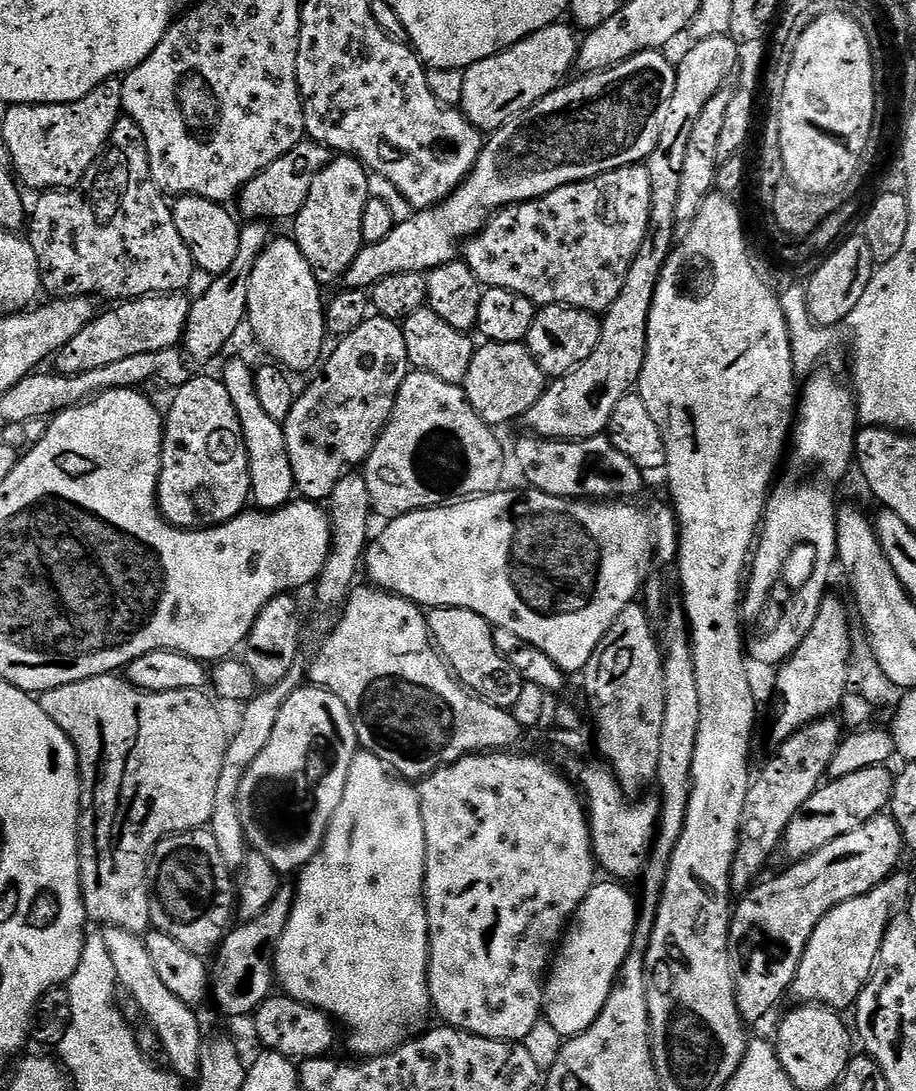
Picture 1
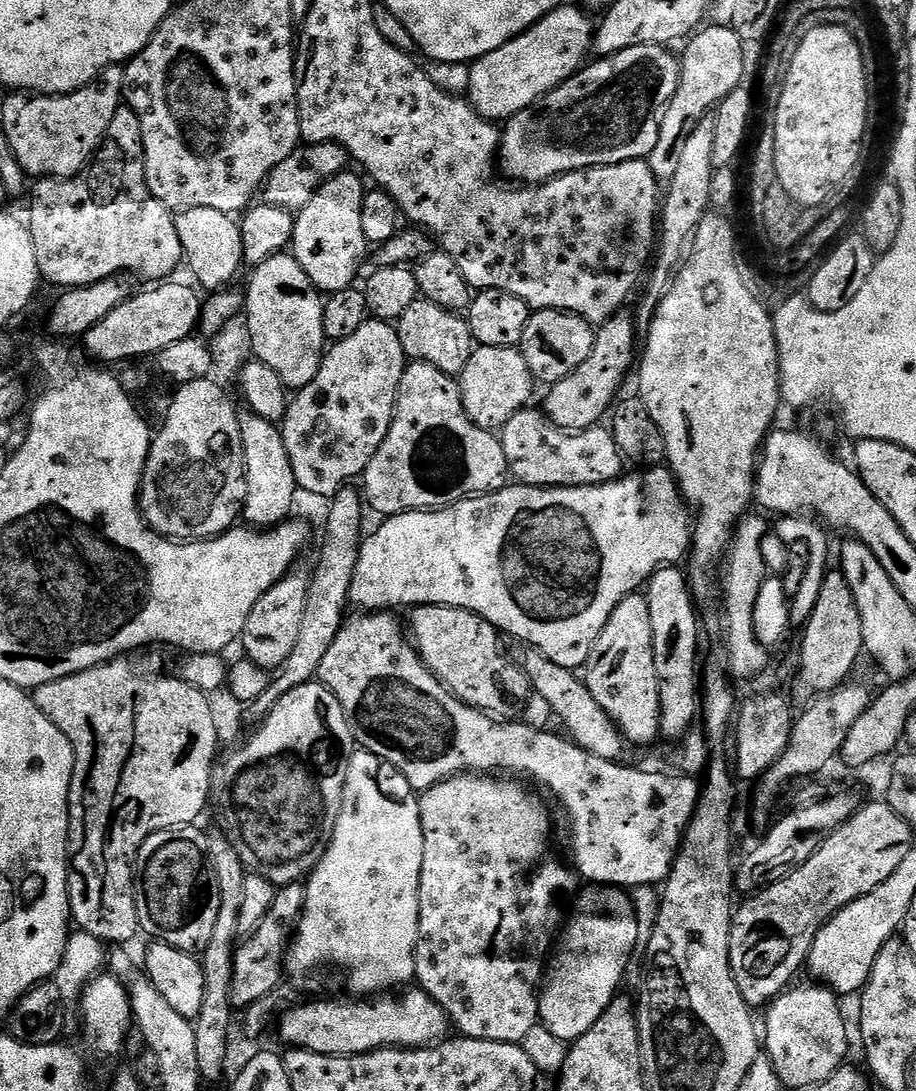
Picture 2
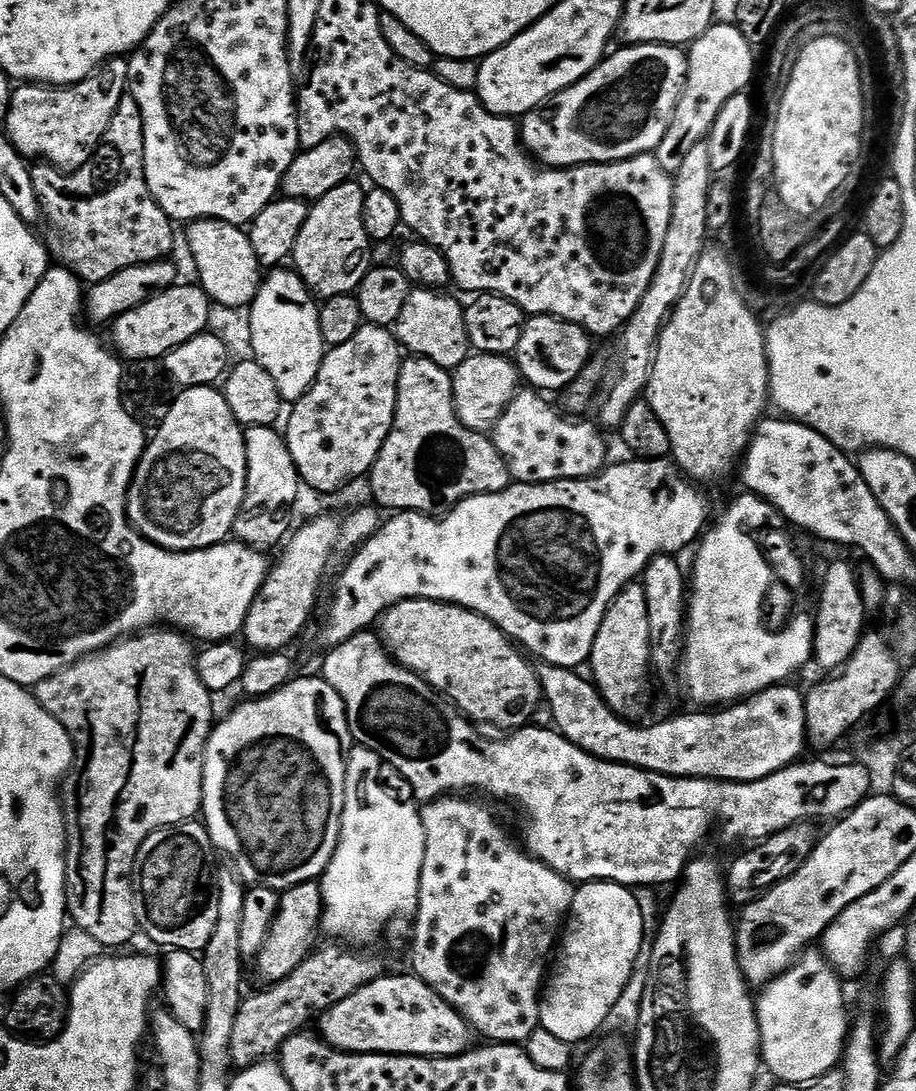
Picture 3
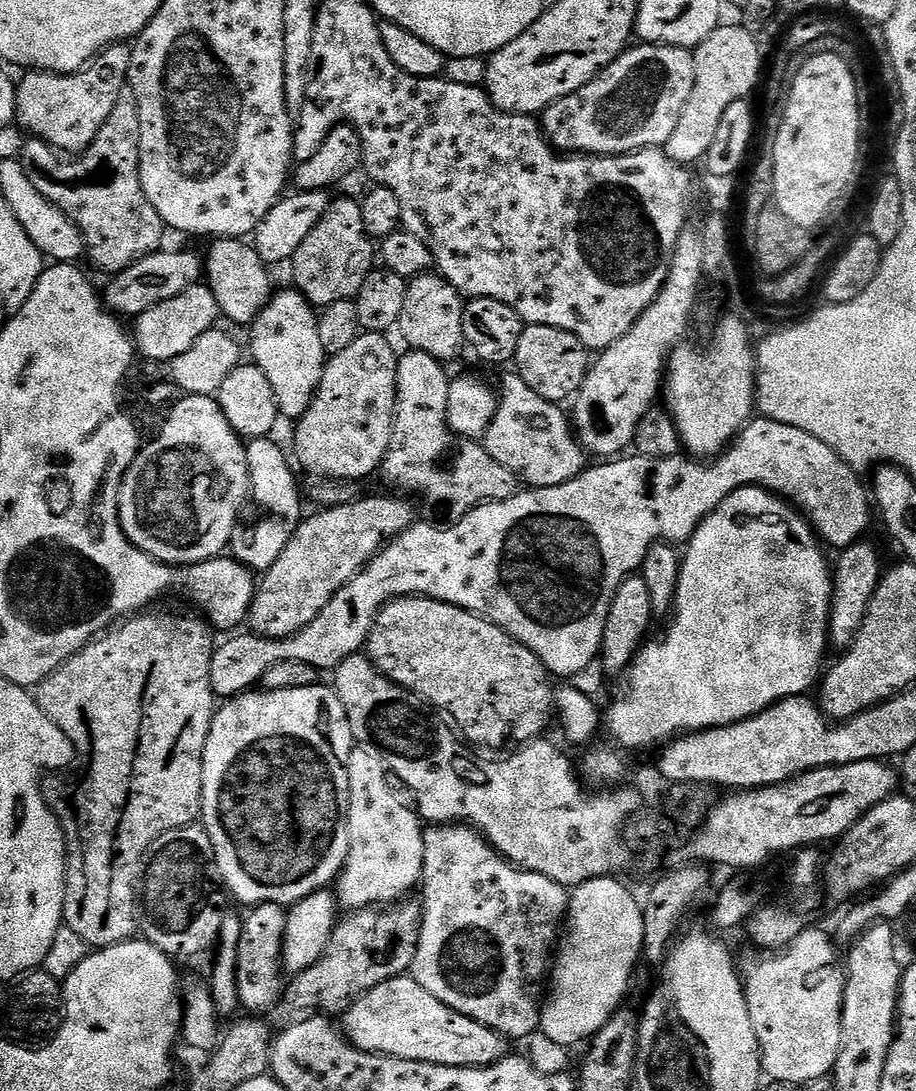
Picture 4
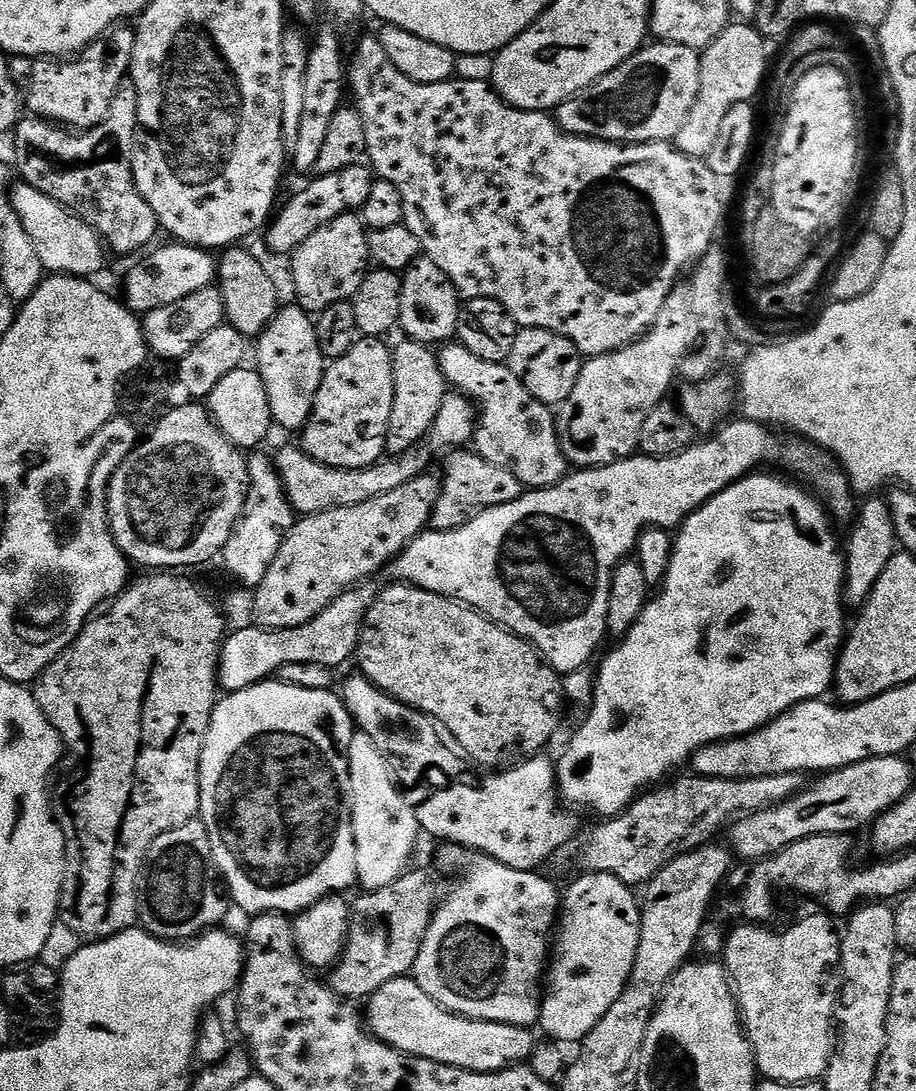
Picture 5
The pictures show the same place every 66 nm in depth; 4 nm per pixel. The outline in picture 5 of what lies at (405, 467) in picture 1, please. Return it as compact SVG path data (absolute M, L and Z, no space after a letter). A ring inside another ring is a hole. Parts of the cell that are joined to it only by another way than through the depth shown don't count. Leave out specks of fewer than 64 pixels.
M407 338L392 348L392 369L394 370L394 406L390 414L387 451L392 454L408 452L428 435L436 421L446 381L437 353L427 344L419 344ZM452 450L447 453L448 461L444 464L440 497L432 507L431 527L437 532L449 532L466 521L472 520L480 512L494 506L506 506L506 502L514 502L524 495L526 489L510 470L502 466L494 466L494 462L486 462L475 450Z

